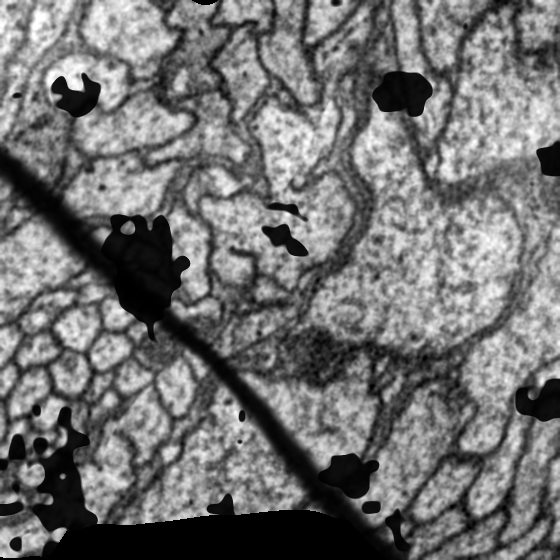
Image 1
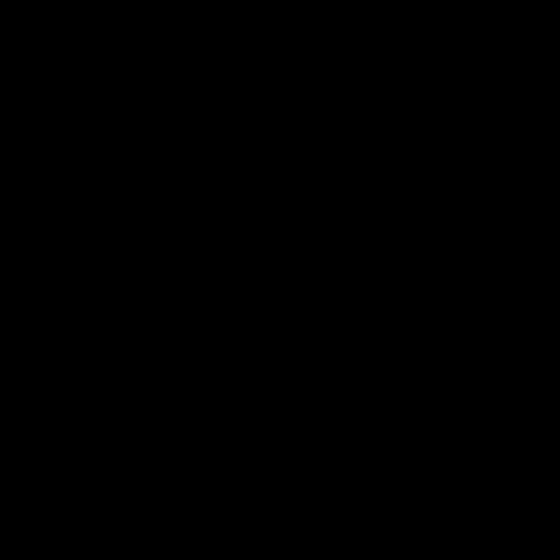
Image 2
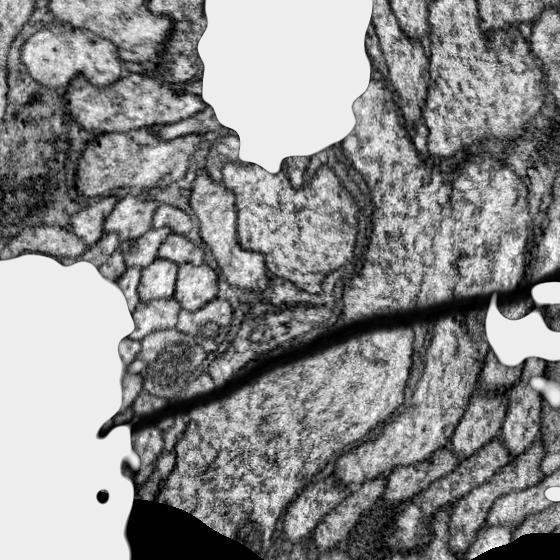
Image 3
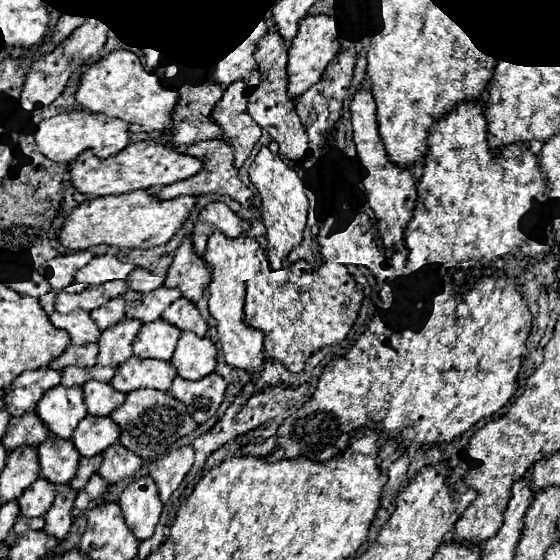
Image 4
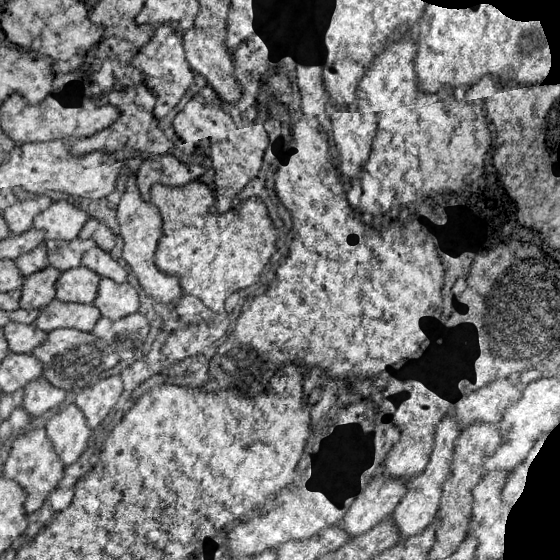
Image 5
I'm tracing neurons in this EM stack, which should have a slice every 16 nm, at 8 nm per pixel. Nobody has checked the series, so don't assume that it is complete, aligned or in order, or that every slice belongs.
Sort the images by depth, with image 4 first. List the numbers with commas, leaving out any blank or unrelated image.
4, 3, 1, 5

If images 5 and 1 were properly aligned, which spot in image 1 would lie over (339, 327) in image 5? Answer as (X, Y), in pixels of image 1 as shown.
(415, 301)

